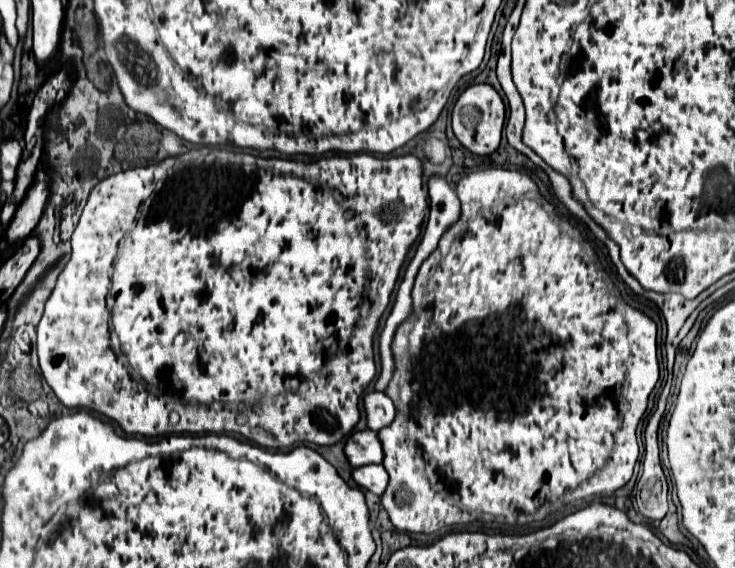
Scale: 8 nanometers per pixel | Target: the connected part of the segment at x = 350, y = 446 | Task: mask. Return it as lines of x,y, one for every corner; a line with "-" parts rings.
372,429
356,431
346,441
346,457
352,467
362,467
370,463
382,463
384,461
384,449
378,439
378,433

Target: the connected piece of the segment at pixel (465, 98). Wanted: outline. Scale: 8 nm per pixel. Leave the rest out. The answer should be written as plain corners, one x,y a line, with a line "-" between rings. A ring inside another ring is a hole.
470,85
466,91
460,93
454,109
452,109
452,129
458,141
476,155
490,155
498,149
502,127
506,119
506,107
502,97
490,85

